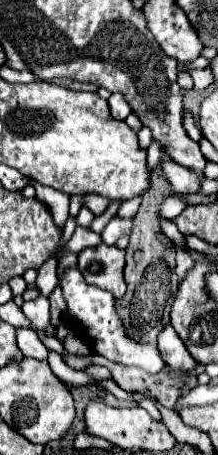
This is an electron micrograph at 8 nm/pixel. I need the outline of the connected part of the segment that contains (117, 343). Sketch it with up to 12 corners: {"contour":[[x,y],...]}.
{"contour":[[77,265],[61,287],[67,319],[94,354],[146,372],[164,368],[154,344],[128,338],[114,296]]}

